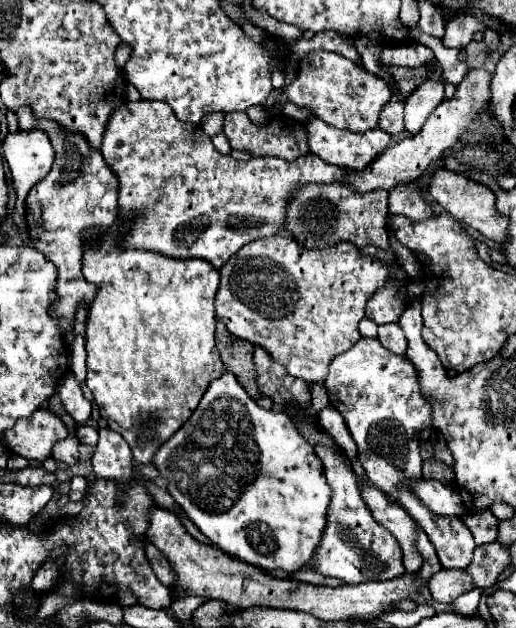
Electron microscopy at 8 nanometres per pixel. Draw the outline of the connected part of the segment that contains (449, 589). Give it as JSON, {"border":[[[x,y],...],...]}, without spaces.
{"border":[[[440,570],[430,578],[428,586],[438,602],[450,604],[464,592],[472,590],[472,578],[464,570]]]}

